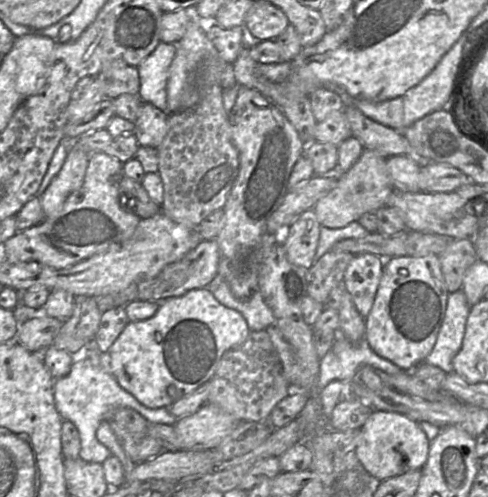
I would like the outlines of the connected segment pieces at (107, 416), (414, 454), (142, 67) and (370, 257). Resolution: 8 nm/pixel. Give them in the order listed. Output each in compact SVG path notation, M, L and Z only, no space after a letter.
M87 348L81 355L78 355L75 357L74 362L72 364L71 370L70 372L64 376L64 377L60 377L60 378L55 378L54 380L54 401L55 401L55 406L56 409L58 411L58 413L60 414L62 420L70 420L78 429L79 431L79 435L80 435L80 452L79 452L79 457L81 459L83 459L84 461L87 462L96 462L96 463L103 463L106 458L108 458L111 455L110 450L103 445L97 438L96 432L98 427L100 426L100 423L104 420L106 421L110 421L113 420L114 414L116 412L117 409L119 408L132 408L134 410L136 410L138 413L140 413L144 418L146 418L146 420L148 421L148 423L160 423L160 424L168 424L168 425L174 425L175 422L177 421L177 417L175 417L174 415L172 415L166 407L161 407L161 408L148 408L144 405L142 405L131 393L127 392L125 389L123 389L119 383L117 382L116 378L114 377L114 375L108 370L107 365L105 364L106 358L102 358L101 355L106 355L106 354L100 354L97 349L95 348Z
M373 411L359 429L354 452L363 469L376 481L421 470L428 457L430 441L418 422L397 412Z
M160 42L156 49L138 66L139 98L151 103L168 116L167 82L170 65L176 54L176 44Z
M371 253L357 254L345 270L342 285L363 318L373 306L385 260Z

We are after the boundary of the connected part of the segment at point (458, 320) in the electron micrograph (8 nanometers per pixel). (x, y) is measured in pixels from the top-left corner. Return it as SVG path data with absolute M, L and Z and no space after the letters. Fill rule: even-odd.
M461 289L449 294L445 316L434 347L424 360L426 363L441 368L447 374L453 373L452 360L462 346L469 311Z

